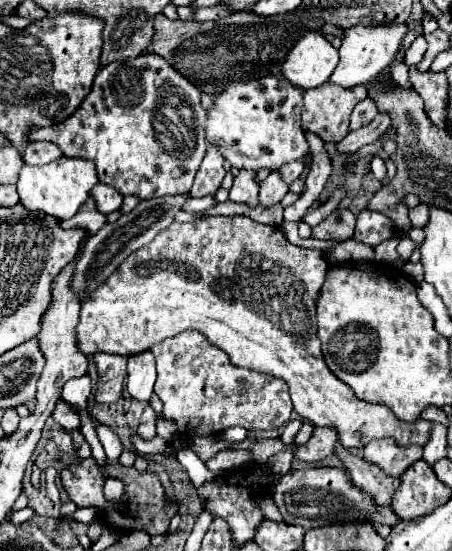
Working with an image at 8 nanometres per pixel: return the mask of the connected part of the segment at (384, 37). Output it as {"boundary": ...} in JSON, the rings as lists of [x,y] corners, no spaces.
{"boundary":[[[406,22],[394,26],[352,26],[350,30],[344,30],[340,62],[330,76],[330,82],[342,88],[352,88],[376,78],[388,64],[394,62],[394,58],[402,50],[402,38],[406,36],[406,30],[408,30]]]}

